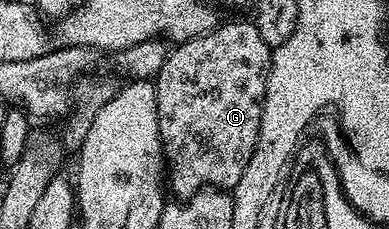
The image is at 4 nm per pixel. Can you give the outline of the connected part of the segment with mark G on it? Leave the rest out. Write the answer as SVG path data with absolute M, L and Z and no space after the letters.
M249 19L238 20L235 24L219 23L211 32L167 51L164 66L160 66L153 85L162 154L168 169L168 188L178 195L175 197L189 198L203 190L232 190L240 178L244 178L244 170L248 170L260 134L271 55L272 49L260 38L256 24Z

